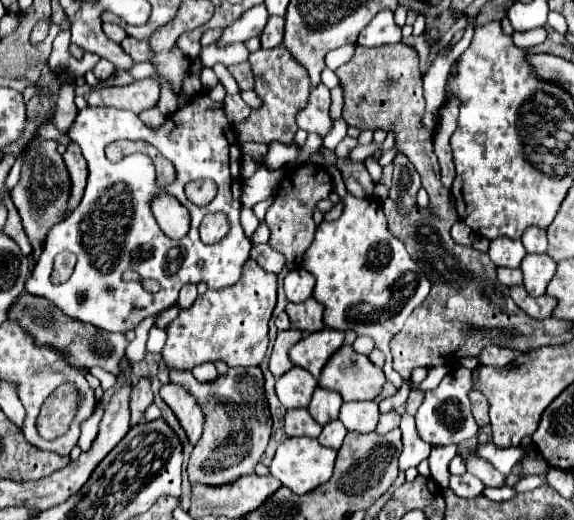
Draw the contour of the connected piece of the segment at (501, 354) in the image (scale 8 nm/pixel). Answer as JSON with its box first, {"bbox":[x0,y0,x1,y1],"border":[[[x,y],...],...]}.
{"bbox":[479,345,517,365],"border":[[[489,345],[479,353],[479,363],[483,365],[507,365],[517,357],[517,351],[507,349],[507,347],[497,347]]]}

